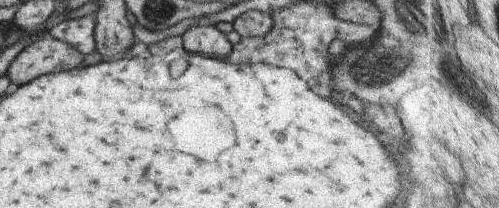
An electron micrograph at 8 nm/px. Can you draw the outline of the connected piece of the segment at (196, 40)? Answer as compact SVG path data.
M213 25L192 27L182 35L182 39L183 49L187 52L210 55L210 57L228 57L233 46L227 34L222 33Z

